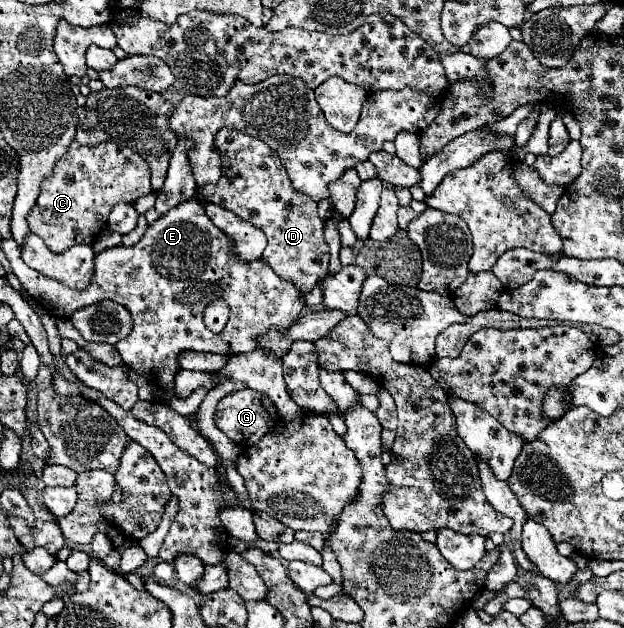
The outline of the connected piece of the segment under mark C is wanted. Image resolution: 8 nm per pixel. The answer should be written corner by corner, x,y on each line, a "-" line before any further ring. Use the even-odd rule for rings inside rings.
73,142
65,158
61,156
61,160
57,160
57,168
53,170
53,176
49,176
45,184
41,184
37,206
29,214
29,228
45,242
45,246
51,252
63,252
75,244
91,244
107,228
107,216
115,204
119,202
133,204
137,198
147,196
151,192
153,188
151,188
149,164
135,150
127,146
119,146
115,142
101,142
99,146
75,146

